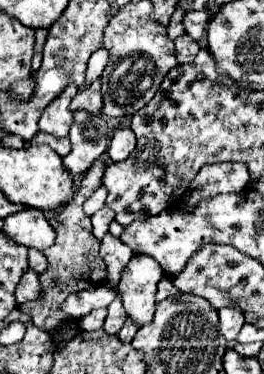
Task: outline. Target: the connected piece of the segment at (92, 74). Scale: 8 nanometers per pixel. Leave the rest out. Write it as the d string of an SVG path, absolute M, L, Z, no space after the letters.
M100 49L96 51L90 61L88 61L88 71L86 71L86 85L92 85L96 79L100 79L106 63L108 63L108 51L106 49Z

